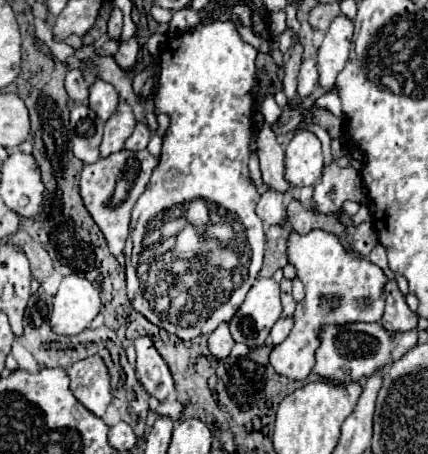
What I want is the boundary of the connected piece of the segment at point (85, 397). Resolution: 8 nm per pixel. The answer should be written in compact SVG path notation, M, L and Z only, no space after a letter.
M92 356L86 360L80 360L68 368L70 376L70 390L86 410L90 410L94 416L102 418L112 394L110 394L110 378L108 370L100 356Z

